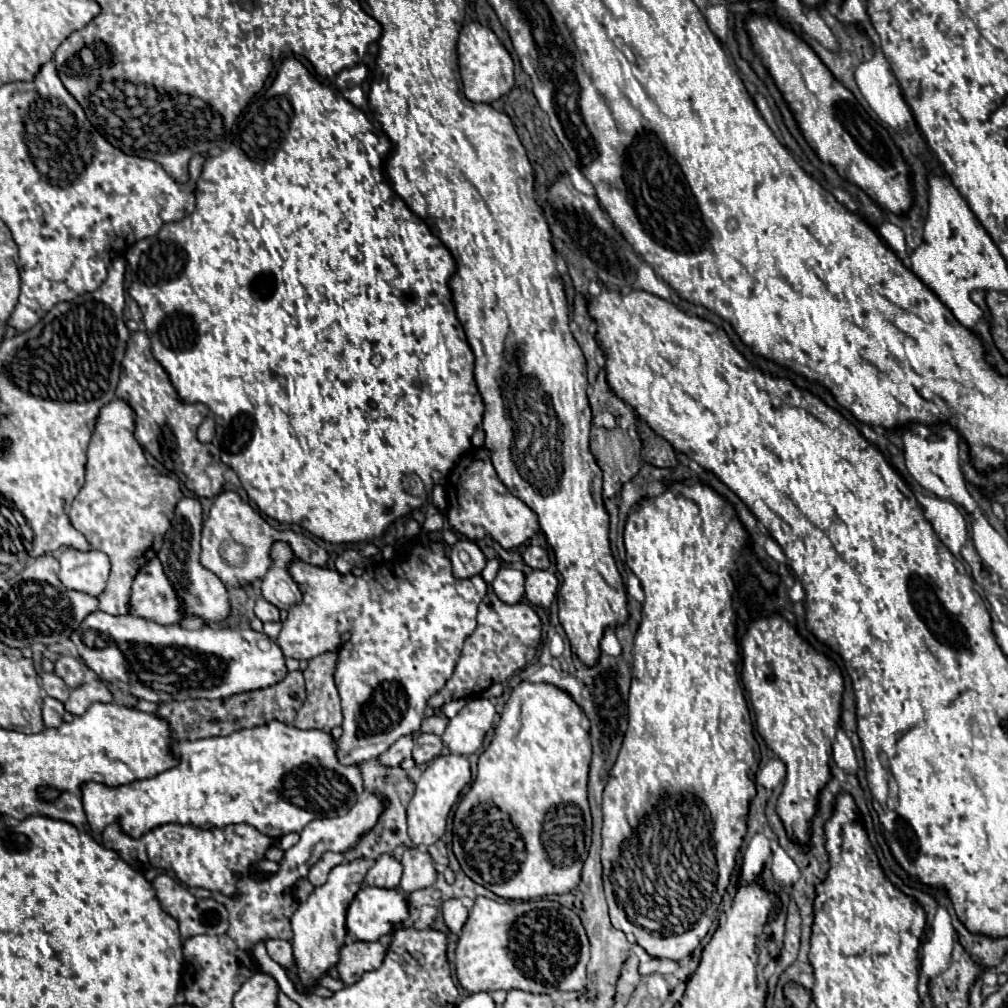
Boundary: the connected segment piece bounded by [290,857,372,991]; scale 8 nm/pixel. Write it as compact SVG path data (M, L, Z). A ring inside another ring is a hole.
M358 857L354 861L348 863L340 863L336 865L330 873L324 885L316 887L310 897L298 905L296 913L292 915L292 931L294 931L294 939L292 939L292 949L294 949L294 959L298 963L298 977L300 977L300 985L296 985L298 991L306 991L308 985L316 985L318 977L324 975L330 967L334 967L338 963L338 951L342 947L342 941L346 939L346 909L350 905L350 901L354 899L354 895L360 891L364 877L370 869L370 859Z

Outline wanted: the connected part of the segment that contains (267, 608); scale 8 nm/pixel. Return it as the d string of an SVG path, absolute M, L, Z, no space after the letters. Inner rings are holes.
M262 599L256 601L254 613L256 613L256 617L258 617L262 623L266 623L266 621L280 621L278 609L274 609L274 605L270 605L268 601L262 601Z

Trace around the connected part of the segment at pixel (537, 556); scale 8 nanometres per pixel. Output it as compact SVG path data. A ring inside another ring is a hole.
M528 545L522 551L522 559L532 569L548 569L550 567L550 561L548 561L546 551L542 547L538 547L538 545Z

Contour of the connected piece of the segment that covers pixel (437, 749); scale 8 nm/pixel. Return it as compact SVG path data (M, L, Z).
M418 733L414 739L414 749L412 749L412 759L416 765L424 765L432 761L436 755L442 753L442 739L432 733Z

